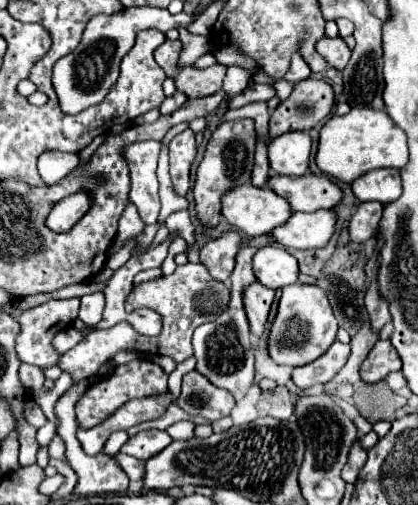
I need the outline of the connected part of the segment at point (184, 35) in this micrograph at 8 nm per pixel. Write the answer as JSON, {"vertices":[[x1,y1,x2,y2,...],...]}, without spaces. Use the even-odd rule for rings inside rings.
{"vertices":[[186,29,180,31,180,41,182,41,182,45,184,45,184,49,182,49,182,53,180,53,180,59,178,59,178,65,180,65,180,67,192,65,200,55,204,55,204,53,210,49,210,39,208,39,208,37,192,35,192,33,188,33]]}

